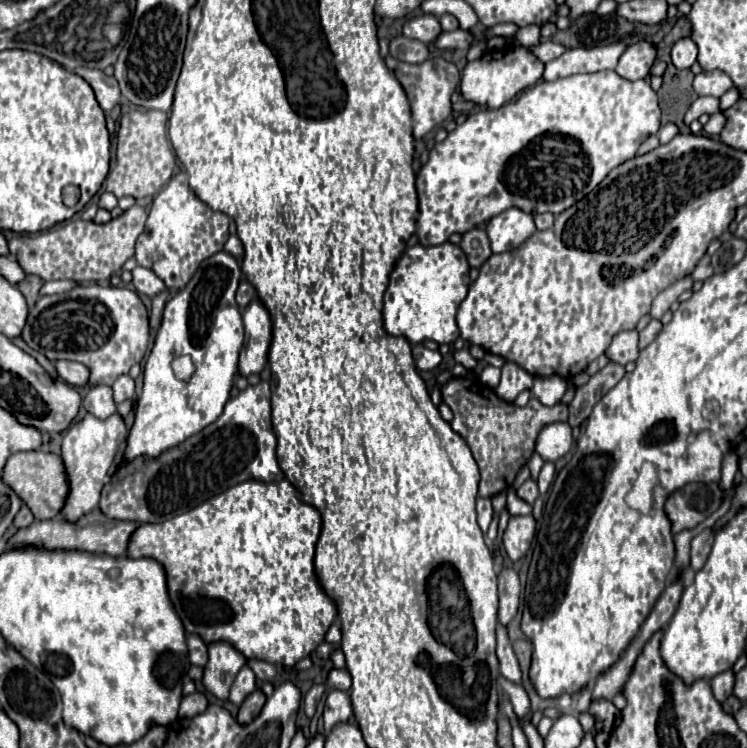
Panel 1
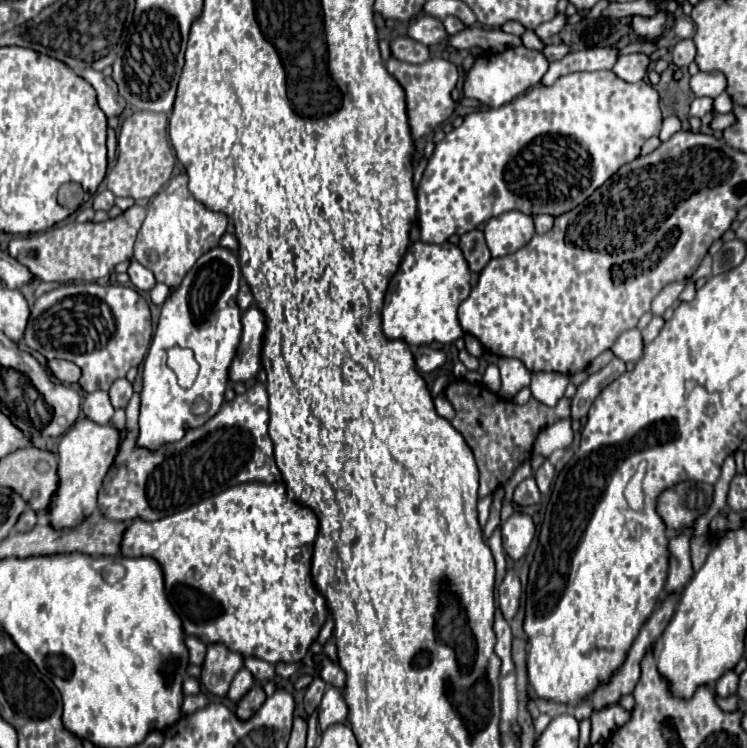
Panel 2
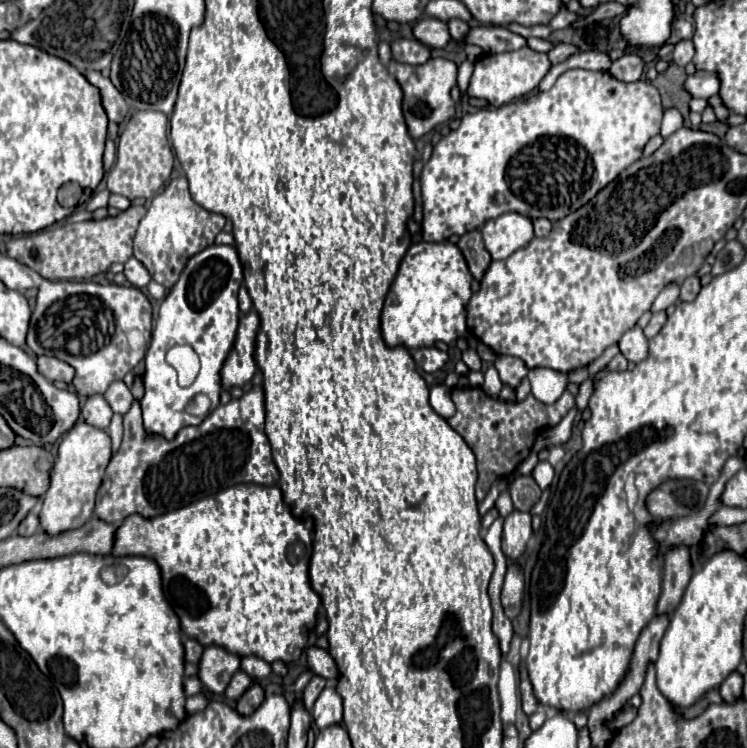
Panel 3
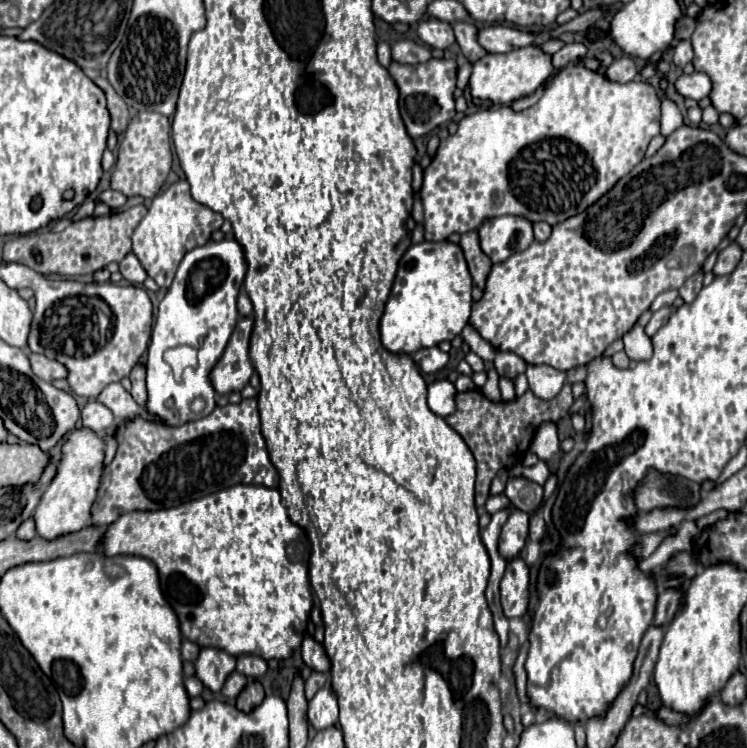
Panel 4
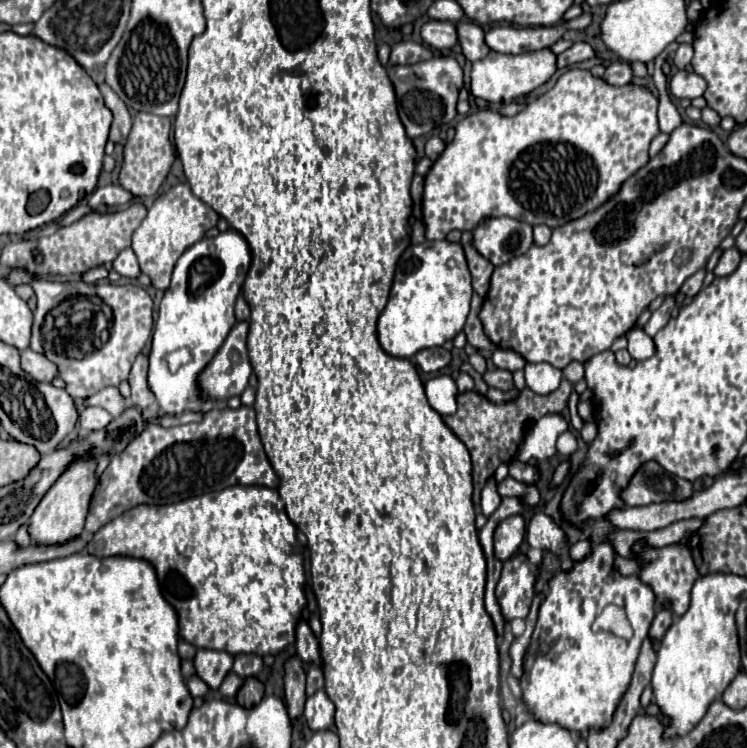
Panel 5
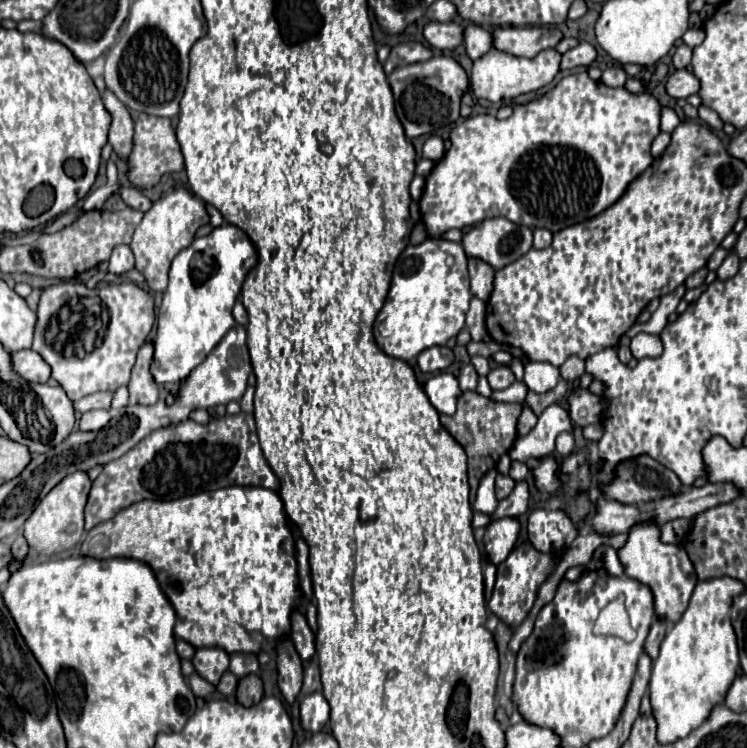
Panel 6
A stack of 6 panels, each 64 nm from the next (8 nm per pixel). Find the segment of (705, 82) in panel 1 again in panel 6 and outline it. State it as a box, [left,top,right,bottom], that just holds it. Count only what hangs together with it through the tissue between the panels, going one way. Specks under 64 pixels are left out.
[666,70,700,98]

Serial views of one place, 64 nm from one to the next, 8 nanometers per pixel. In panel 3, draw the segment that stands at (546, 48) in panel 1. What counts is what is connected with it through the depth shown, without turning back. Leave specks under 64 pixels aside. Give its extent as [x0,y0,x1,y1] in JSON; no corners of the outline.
[548,44,580,64]

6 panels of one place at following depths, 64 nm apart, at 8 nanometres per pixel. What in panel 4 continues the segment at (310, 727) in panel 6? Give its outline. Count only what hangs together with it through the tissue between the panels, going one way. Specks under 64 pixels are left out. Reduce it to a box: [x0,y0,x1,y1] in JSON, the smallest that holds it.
[308,686,338,730]

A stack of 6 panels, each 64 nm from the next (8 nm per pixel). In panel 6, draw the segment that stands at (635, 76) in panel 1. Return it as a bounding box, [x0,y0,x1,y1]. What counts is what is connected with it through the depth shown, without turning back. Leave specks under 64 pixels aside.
[600,66,628,86]

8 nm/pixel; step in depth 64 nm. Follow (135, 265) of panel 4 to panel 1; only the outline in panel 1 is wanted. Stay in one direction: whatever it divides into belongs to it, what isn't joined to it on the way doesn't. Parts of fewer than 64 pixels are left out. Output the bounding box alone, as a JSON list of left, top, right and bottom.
[132,266,164,296]

